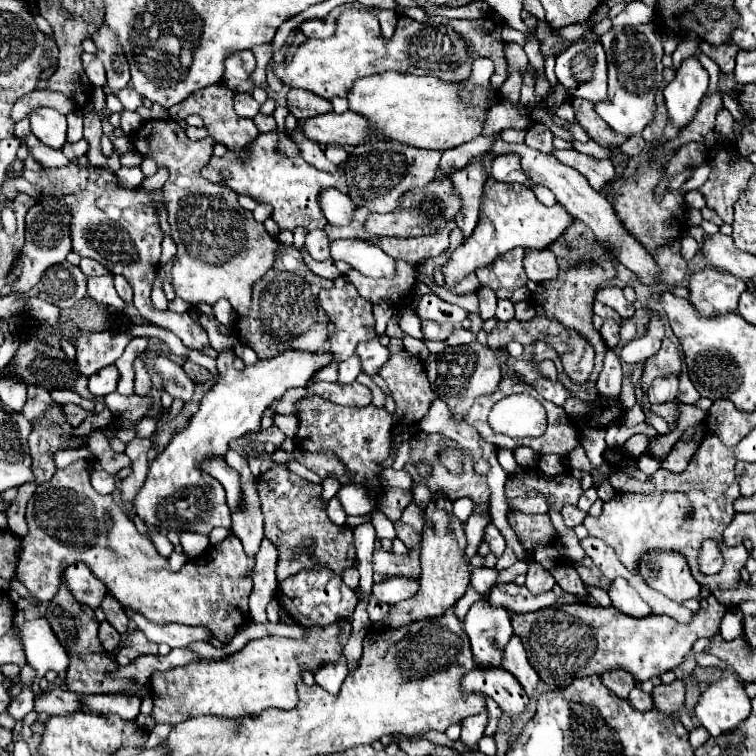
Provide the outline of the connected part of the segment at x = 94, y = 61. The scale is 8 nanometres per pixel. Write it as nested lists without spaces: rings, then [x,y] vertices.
[[[84,53],[82,55],[82,63],[84,63],[84,73],[88,75],[90,83],[94,87],[104,87],[106,85],[106,73],[104,73],[104,65],[96,55]]]

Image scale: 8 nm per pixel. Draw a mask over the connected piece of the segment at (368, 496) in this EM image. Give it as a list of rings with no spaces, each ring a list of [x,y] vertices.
[[[356,485],[340,487],[338,497],[348,515],[368,515],[376,507],[374,495],[370,493],[370,489],[364,489],[364,487],[356,487]]]

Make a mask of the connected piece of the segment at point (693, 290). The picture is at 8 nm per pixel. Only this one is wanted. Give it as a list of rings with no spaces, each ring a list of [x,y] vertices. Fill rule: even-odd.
[[[706,267],[690,275],[688,301],[702,317],[718,317],[736,311],[738,297],[746,287],[746,281],[740,277]]]

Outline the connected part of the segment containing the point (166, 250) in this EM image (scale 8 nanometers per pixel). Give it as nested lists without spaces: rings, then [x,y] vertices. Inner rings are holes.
[[[166,235],[166,237],[164,237],[164,241],[162,241],[162,257],[160,257],[160,267],[166,267],[166,265],[174,259],[174,255],[176,255],[176,245],[174,245],[174,241]]]

